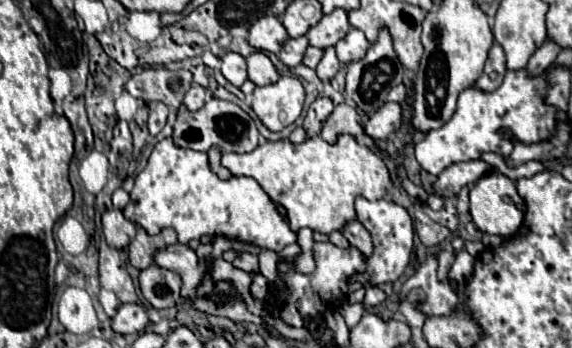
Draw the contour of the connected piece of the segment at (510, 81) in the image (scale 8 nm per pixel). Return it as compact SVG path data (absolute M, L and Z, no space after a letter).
M525 69L521 71L507 71L501 87L493 93L483 93L473 89L465 89L459 95L455 115L439 129L433 129L425 135L421 143L415 145L415 157L419 165L431 173L439 175L445 167L459 161L479 159L481 153L493 151L509 157L513 151L513 141L507 139L501 127L509 127L515 139L523 143L537 143L553 135L555 129L555 107L543 103L545 97L545 75L537 79L529 79Z

